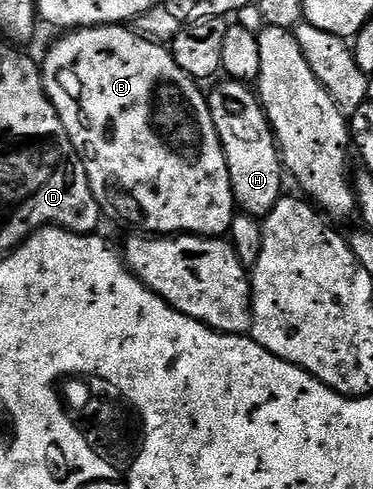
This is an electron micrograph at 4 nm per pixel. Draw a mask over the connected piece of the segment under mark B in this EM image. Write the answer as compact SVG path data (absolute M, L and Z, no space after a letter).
M126 25L118 26L86 26L84 30L73 30L59 36L51 46L51 51L41 58L41 73L43 87L47 99L53 104L69 140L75 145L81 155L81 161L89 184L94 189L95 198L99 202L100 211L108 219L114 214L123 214L123 224L144 226L146 233L151 236L174 236L177 234L201 234L205 238L218 238L226 235L231 229L231 221L237 213L233 188L229 180L229 168L225 160L225 152L221 148L221 140L217 136L217 128L213 124L213 116L209 112L207 94L199 91L200 83L177 64L177 60L164 43L144 38L134 29Z

